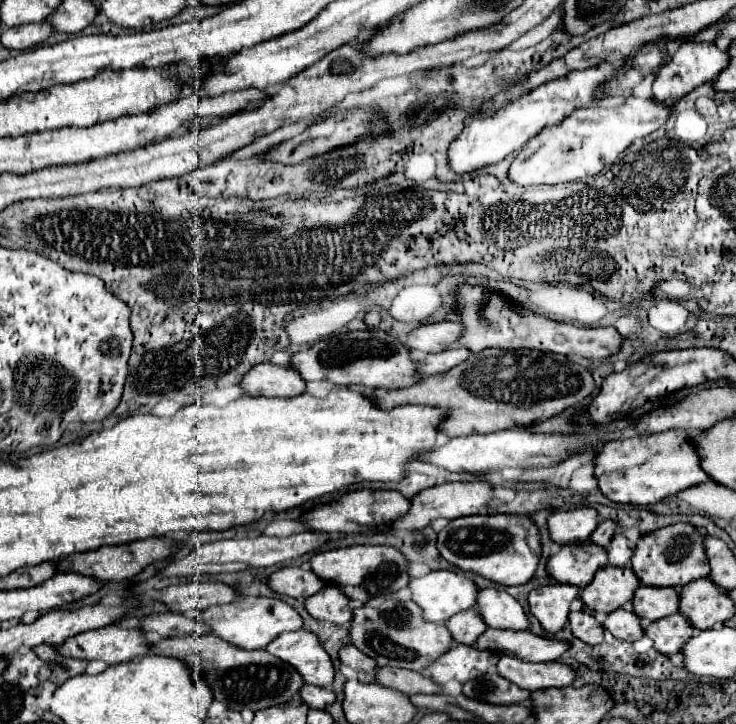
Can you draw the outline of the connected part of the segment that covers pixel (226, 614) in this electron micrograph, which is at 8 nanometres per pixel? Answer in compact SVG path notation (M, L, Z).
M240 597L236 599L236 603L216 605L208 611L202 611L200 621L208 623L218 637L224 637L228 643L242 649L266 649L284 631L302 629L300 613L292 605L276 597Z

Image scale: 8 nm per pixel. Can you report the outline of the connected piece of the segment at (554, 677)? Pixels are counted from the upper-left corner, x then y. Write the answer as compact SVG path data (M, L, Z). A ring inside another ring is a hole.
M504 655L498 663L498 673L508 681L528 691L540 691L550 687L570 687L576 679L576 671L564 663L530 663L516 655Z

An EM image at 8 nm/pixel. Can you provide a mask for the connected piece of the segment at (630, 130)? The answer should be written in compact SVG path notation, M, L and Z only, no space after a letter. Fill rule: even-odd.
M628 97L616 105L596 105L582 107L564 117L562 123L544 127L534 135L516 155L508 169L508 179L512 183L530 185L558 185L598 175L602 169L610 167L618 155L634 141L646 133L656 131L668 117L670 105L654 103L652 99Z

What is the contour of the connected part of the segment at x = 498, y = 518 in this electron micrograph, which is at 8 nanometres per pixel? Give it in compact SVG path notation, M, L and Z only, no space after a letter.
M472 515L452 519L438 533L438 551L444 559L464 571L482 575L500 585L528 583L540 563L540 529L530 515Z

